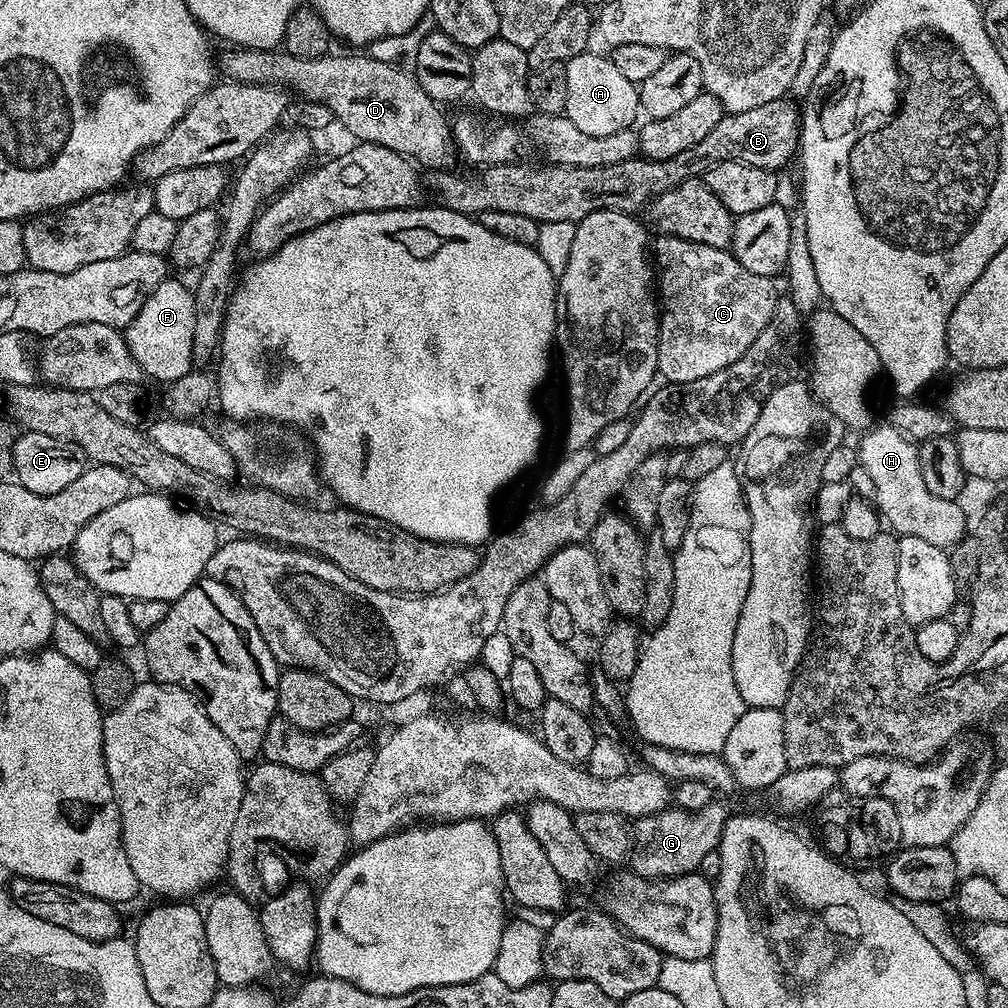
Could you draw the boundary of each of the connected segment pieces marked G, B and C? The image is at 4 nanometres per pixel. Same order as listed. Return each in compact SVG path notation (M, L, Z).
M713 802L697 812L669 806L658 814L639 817L630 828L635 847L644 848L644 853L634 865L636 875L645 876L647 880L669 880L697 871L702 858L719 849L722 830L729 815L730 809L726 805Z
M785 97L762 106L751 107L750 110L729 113L719 120L706 137L702 138L689 150L684 150L673 158L649 160L635 156L609 166L590 166L589 168L561 168L559 166L543 166L544 168L527 168L521 162L510 164L490 164L481 167L473 176L453 170L432 170L426 176L426 188L436 195L435 203L441 208L449 208L463 216L479 217L486 210L506 210L510 214L523 214L526 218L534 218L540 225L546 222L579 222L586 214L594 214L602 210L612 210L634 214L642 206L647 207L653 200L659 199L666 190L673 189L681 182L701 177L716 165L726 161L741 161L744 165L757 166L759 169L781 171L792 158L797 155L800 139L799 109L787 101Z
M657 235L652 242L652 260L656 267L658 315L660 318L657 375L667 383L686 383L736 362L766 328L780 297L768 276L746 270L727 249L694 243L677 236Z

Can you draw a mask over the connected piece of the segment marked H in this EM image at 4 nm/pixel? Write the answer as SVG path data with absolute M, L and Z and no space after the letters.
M887 422L868 428L859 438L858 464L870 474L870 492L876 495L874 507L883 523L897 537L922 538L922 542L930 542L930 546L945 550L951 550L959 540L964 539L969 528L963 510L956 500L938 498L938 494L930 494L930 490L926 490L922 482L920 454L913 441L894 431Z

